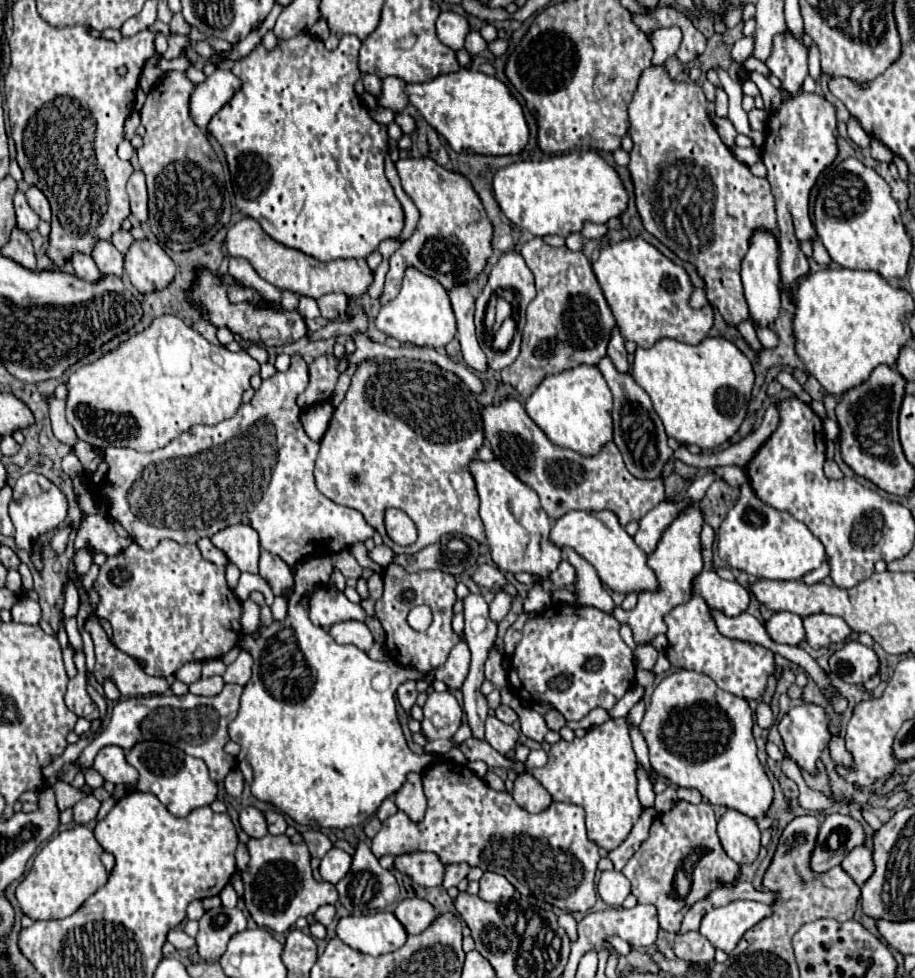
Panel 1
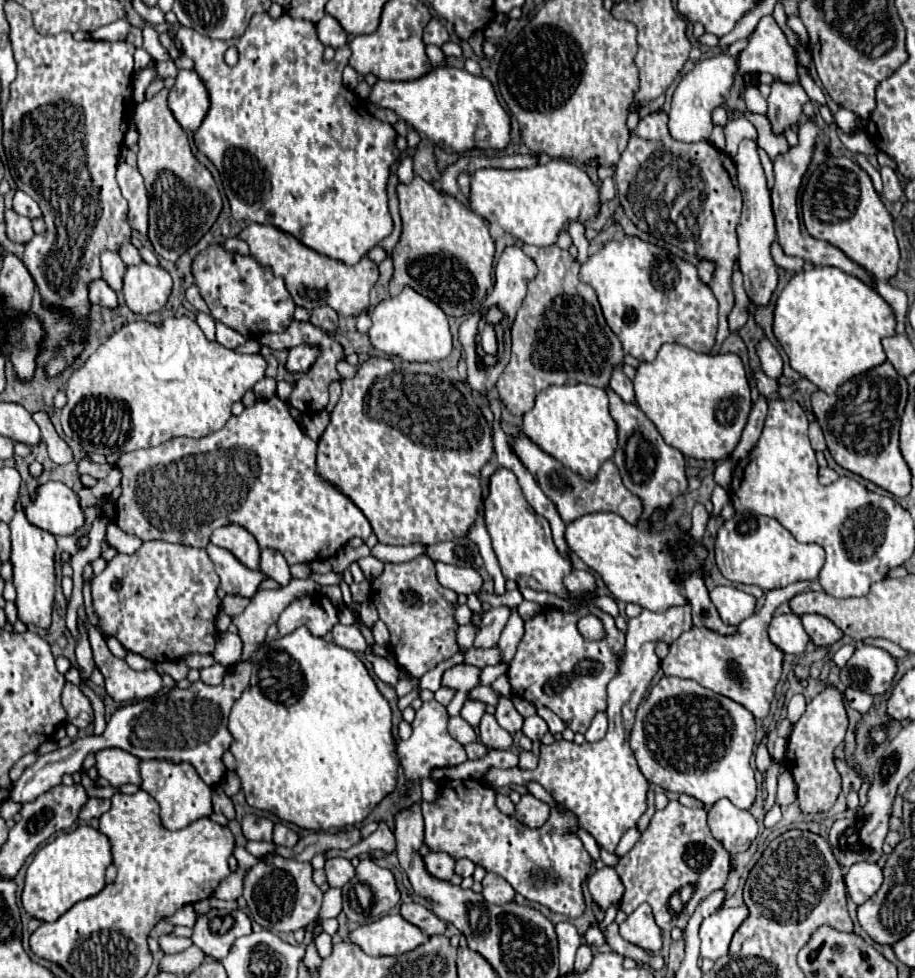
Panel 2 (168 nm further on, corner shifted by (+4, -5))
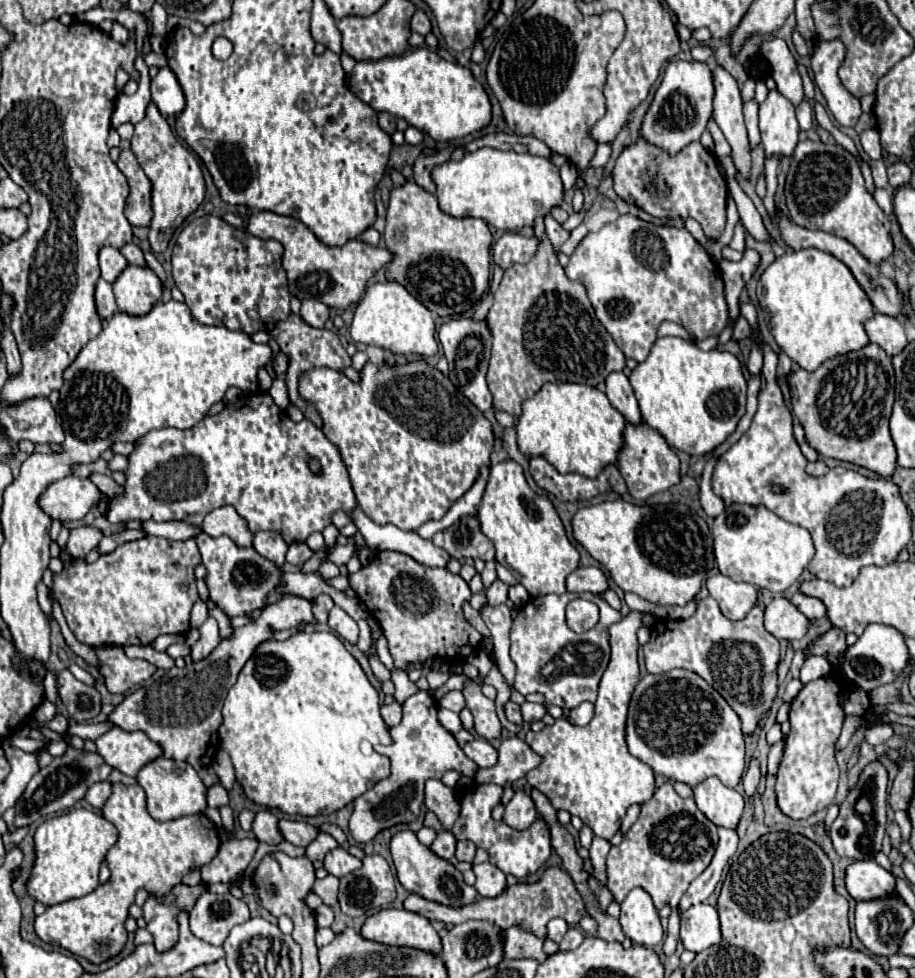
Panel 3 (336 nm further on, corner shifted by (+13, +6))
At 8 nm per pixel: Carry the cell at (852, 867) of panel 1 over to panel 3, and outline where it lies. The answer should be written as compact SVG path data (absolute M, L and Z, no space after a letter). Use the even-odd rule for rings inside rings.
M874 859L854 861L846 869L846 889L856 901L882 897L896 891L894 877Z

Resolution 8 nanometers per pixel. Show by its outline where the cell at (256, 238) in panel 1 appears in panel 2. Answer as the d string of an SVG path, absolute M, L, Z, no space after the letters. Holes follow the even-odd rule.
M251 224L247 226L239 238L243 238L251 254L259 264L271 266L275 276L283 276L287 290L291 292L297 306L313 310L319 306L331 306L337 314L343 316L359 316L369 306L369 290L379 278L379 268L373 260L363 256L357 264L347 266L339 260L323 256L305 244L301 244L295 236L271 226L271 224Z

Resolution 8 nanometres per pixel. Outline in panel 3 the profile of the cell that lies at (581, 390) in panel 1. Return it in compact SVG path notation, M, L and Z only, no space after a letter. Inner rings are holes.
M544 383L542 389L522 403L522 415L516 423L518 447L524 455L540 455L546 457L560 473L578 473L594 479L604 465L616 463L618 451L622 447L622 429L626 419L612 407L606 393L596 387L580 385L580 383Z

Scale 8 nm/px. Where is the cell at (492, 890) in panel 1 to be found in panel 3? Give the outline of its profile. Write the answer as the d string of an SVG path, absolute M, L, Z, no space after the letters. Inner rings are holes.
M480 863L472 867L476 873L476 891L480 897L498 897L506 889L506 875L492 863Z

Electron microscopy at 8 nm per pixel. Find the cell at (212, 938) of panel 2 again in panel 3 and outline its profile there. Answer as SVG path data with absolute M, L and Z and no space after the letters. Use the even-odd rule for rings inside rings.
M202 893L190 911L190 931L210 945L222 945L230 929L244 923L248 917L250 913L246 903L230 893Z

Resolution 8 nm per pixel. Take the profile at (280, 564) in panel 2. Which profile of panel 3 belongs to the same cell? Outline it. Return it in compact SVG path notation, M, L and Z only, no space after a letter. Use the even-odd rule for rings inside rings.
M258 531L254 535L254 549L270 559L276 567L284 567L284 557L286 557L286 551L288 551L288 543L282 539L280 533L274 533L274 531Z

